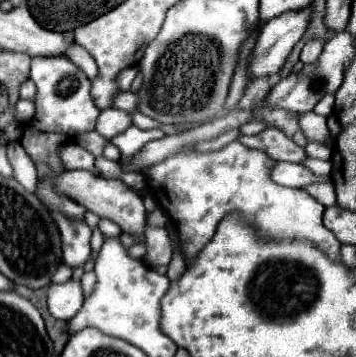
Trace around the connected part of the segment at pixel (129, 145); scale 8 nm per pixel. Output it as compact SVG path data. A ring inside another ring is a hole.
M131 125L127 131L115 135L111 139L111 143L117 145L119 151L121 151L119 163L129 163L149 141L155 141L155 139L161 139L161 137L165 137L165 133L161 129L147 129L147 131L143 131L139 127Z

